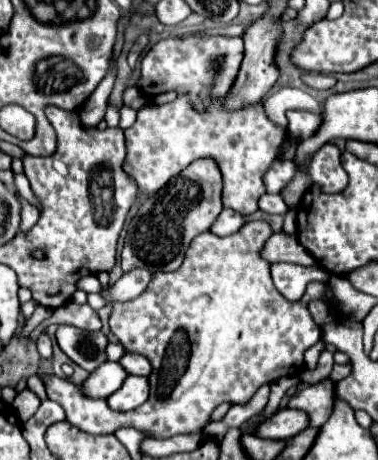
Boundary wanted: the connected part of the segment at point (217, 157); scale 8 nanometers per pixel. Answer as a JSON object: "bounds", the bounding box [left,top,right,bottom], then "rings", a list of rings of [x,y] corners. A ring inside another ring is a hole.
{"bounds":[125,95,289,215],"rings":[[[177,95],[171,103],[147,105],[137,111],[135,125],[125,129],[125,171],[135,177],[143,193],[153,195],[195,159],[207,157],[217,163],[223,175],[223,207],[243,215],[251,215],[259,209],[257,201],[265,193],[263,175],[277,159],[289,133],[267,119],[263,101],[241,109],[227,109],[225,99],[227,95],[211,99],[203,113],[191,105],[189,95]]]}

